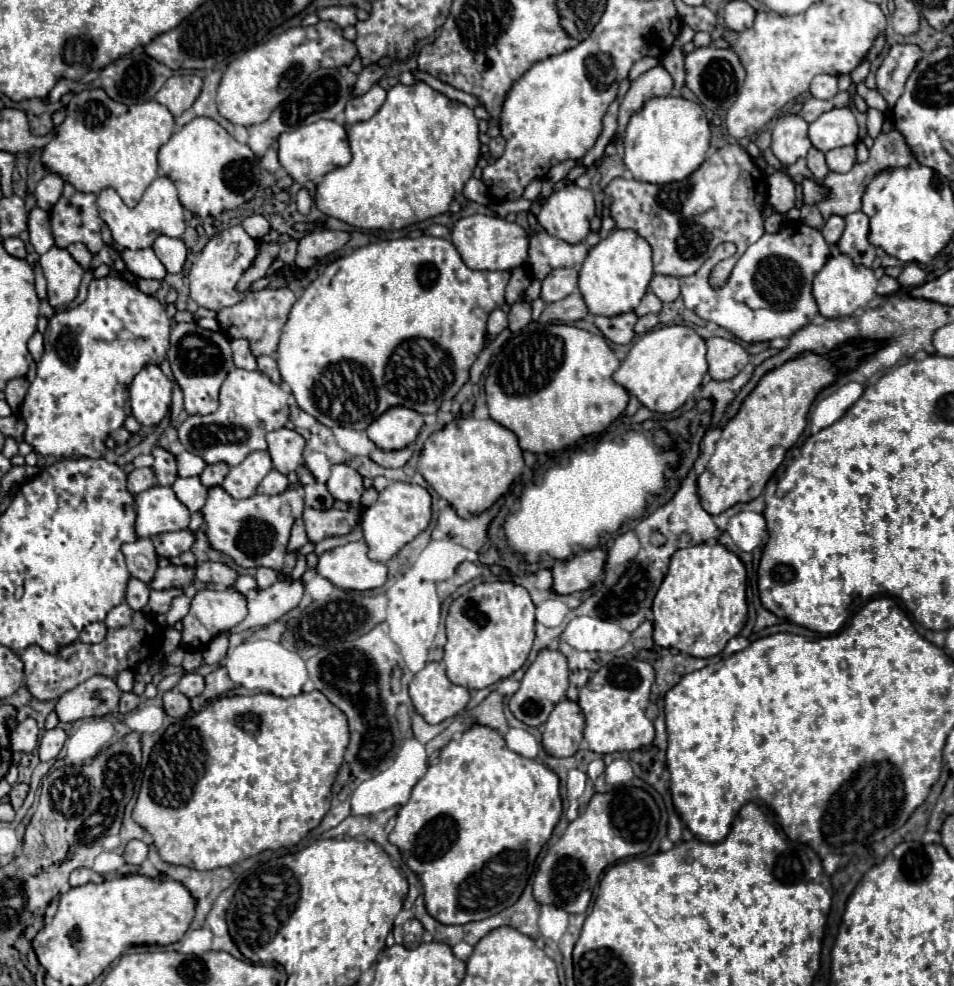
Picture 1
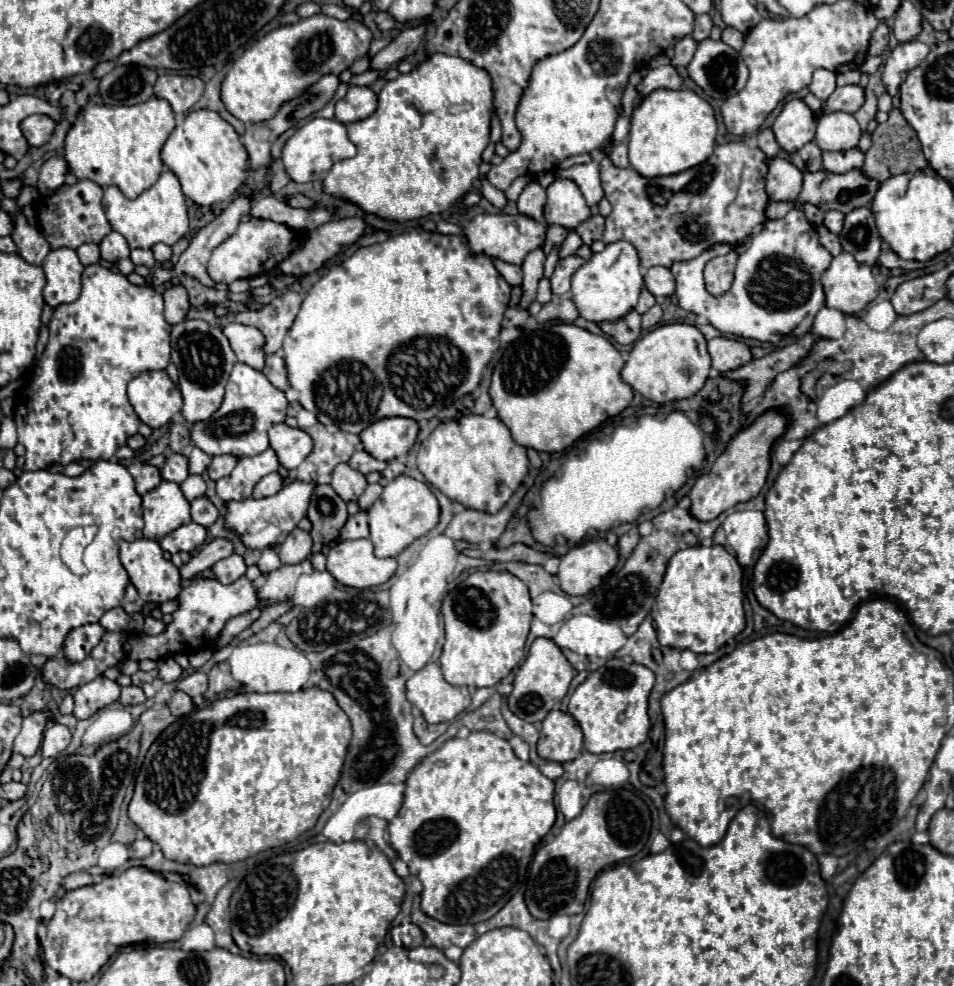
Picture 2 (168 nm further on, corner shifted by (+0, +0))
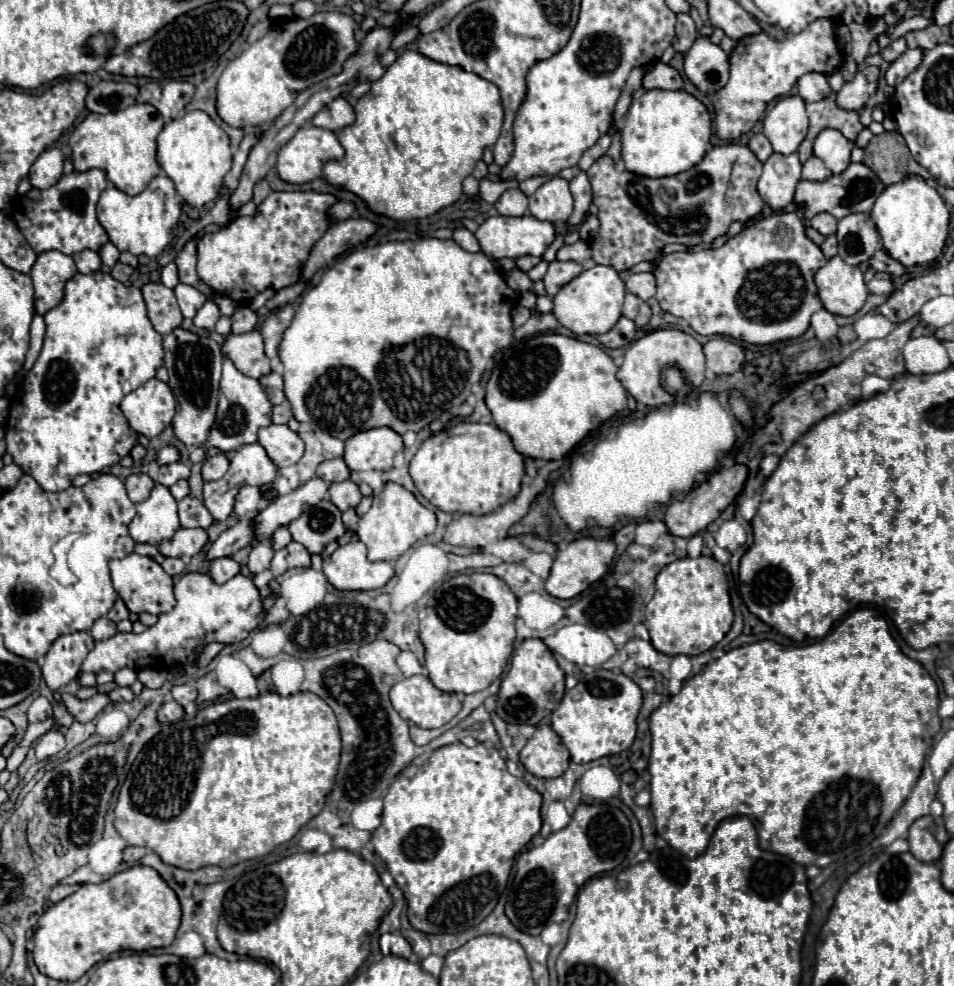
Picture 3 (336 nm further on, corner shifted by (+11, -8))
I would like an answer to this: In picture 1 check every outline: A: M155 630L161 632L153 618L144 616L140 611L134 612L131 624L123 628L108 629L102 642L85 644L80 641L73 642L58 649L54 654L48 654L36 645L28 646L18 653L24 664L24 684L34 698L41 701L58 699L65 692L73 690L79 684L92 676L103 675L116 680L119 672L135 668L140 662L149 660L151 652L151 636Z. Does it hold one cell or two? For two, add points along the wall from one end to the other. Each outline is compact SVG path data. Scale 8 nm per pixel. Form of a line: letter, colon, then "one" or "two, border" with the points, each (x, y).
A: one

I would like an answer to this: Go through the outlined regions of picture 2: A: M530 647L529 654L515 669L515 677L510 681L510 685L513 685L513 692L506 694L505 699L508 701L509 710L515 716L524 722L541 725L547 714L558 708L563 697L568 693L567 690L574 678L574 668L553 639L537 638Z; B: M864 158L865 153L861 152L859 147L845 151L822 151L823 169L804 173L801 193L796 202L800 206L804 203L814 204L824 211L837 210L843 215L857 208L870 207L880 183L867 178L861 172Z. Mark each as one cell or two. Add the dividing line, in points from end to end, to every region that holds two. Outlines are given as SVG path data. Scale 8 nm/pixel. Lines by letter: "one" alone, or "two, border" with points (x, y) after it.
A: one
B: two, border (823, 169), (835, 173), (845, 173), (856, 168), (859, 169)

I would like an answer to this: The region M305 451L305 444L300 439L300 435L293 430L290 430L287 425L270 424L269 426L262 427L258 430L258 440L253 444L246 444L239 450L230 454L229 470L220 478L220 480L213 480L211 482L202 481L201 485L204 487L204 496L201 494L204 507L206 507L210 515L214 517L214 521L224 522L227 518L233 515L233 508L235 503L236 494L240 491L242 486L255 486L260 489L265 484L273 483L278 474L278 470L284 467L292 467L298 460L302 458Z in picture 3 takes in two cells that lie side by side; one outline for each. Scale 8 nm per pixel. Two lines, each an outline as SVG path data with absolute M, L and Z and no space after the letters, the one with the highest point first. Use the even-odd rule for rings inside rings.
M270 424L258 430L259 444L277 464L277 468L292 467L302 458L305 444L300 435L287 425Z
M259 442L246 444L239 450L234 451L234 453L230 454L229 461L229 470L220 480L201 482L204 487L204 496L201 494L204 507L209 510L210 515L217 522L224 522L234 514L235 497L242 486L255 486L260 489L265 484L273 483L279 470L277 464L274 464L274 461L268 456L266 450Z

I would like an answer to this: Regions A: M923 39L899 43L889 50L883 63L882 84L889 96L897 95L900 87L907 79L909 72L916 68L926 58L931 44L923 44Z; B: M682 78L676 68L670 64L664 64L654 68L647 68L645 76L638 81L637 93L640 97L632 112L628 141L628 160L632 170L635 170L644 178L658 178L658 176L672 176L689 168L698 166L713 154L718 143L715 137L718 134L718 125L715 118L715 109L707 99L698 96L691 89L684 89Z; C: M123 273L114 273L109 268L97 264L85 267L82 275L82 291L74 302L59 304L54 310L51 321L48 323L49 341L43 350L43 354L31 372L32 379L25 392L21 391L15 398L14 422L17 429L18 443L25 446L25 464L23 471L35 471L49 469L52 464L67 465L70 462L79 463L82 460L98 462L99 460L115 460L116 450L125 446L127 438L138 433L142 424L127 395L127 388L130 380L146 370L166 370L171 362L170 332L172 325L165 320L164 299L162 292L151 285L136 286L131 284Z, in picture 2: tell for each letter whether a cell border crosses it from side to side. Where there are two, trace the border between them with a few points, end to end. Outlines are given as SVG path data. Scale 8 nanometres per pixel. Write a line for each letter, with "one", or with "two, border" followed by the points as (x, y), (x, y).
A: one
B: two, border (682, 88), (660, 88), (651, 91), (640, 99)
C: one

